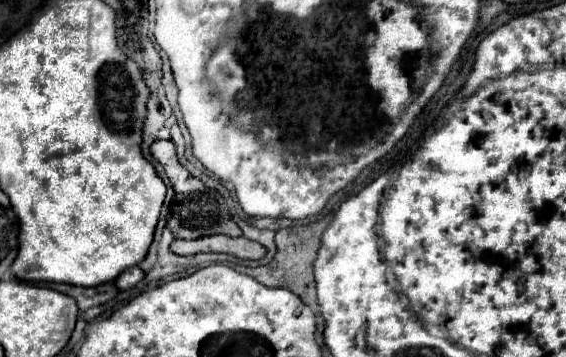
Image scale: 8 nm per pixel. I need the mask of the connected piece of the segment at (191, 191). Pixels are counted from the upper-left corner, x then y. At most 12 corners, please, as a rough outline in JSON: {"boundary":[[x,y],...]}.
{"boundary":[[155,141],[177,199],[167,227],[179,239],[241,235],[225,199]]}

